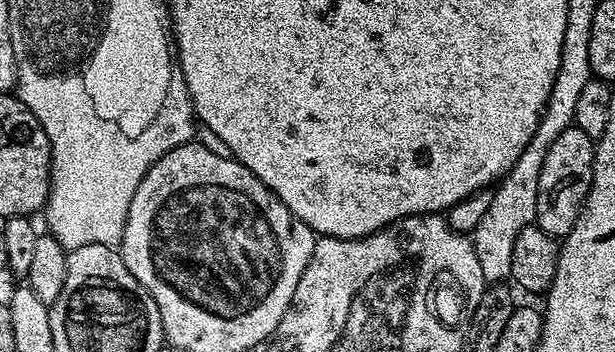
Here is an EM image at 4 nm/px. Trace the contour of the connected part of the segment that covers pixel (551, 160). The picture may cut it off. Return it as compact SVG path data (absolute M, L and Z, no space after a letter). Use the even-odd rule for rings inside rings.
M574 126L567 128L557 137L557 142L549 146L545 162L541 162L541 174L537 178L537 210L534 223L545 234L562 238L573 230L583 207L585 198L593 182L593 162L595 161L596 141L585 134L585 130Z

